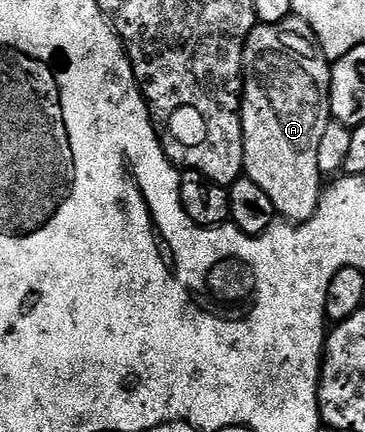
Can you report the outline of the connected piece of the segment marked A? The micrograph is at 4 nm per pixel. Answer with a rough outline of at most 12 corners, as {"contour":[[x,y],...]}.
{"contour":[[289,16],[244,45],[244,174],[277,215],[320,203],[330,60]]}

